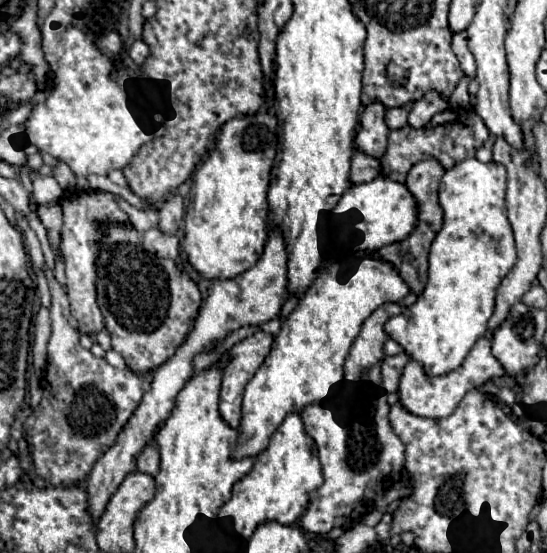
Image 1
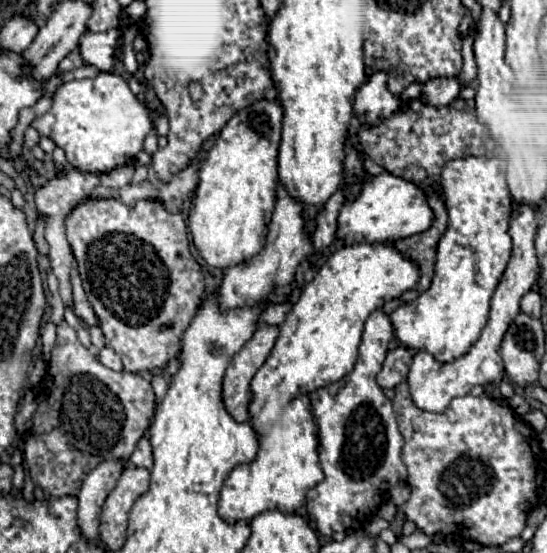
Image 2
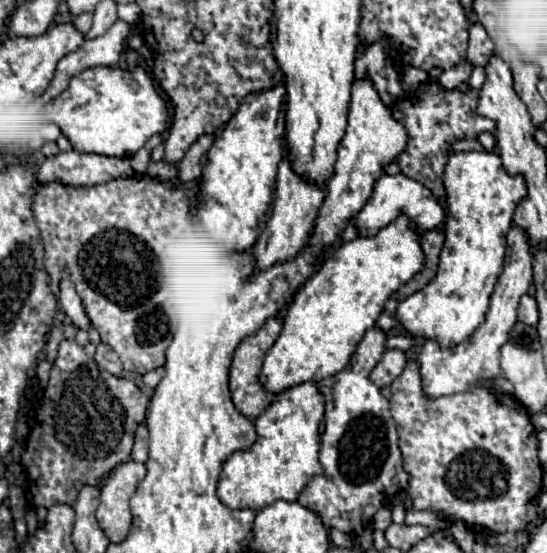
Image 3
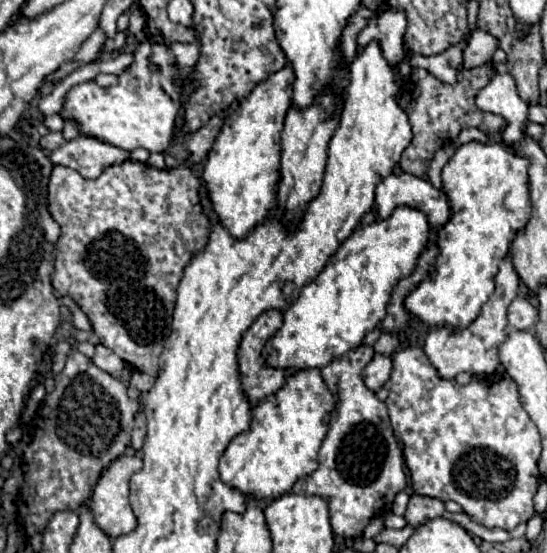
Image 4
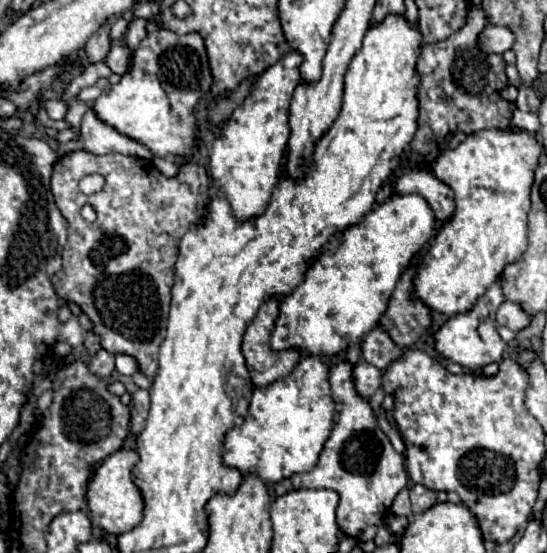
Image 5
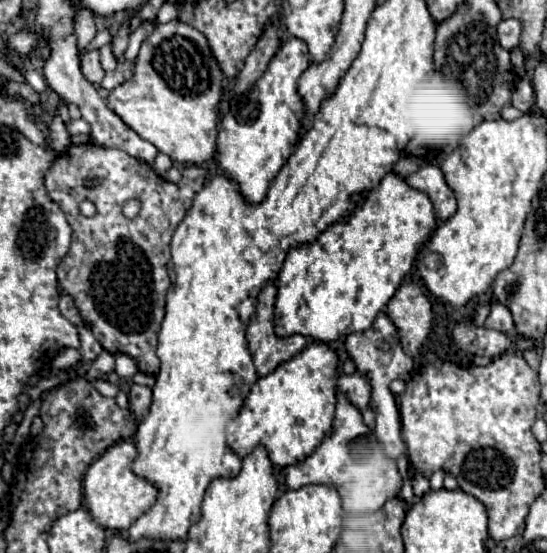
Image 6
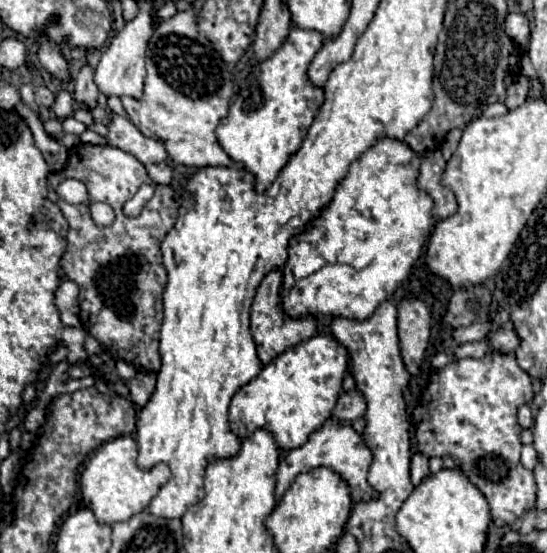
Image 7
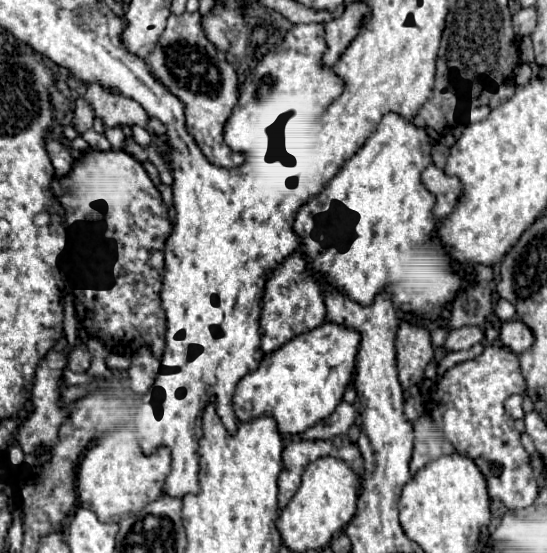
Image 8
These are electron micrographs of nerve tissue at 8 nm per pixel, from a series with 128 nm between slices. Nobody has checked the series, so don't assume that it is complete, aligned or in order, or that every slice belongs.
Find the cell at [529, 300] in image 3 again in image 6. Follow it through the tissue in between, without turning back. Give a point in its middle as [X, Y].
[500, 319]

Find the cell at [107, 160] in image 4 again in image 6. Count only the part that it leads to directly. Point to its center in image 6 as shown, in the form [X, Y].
[63, 74]

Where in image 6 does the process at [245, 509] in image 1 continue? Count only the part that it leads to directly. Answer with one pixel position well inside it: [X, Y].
[290, 411]

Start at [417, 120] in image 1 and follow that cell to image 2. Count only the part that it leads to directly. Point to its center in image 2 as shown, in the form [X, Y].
[441, 92]

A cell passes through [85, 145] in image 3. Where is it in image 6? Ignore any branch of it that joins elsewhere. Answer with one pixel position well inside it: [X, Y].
[172, 101]

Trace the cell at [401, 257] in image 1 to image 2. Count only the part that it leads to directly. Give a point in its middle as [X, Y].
[421, 249]

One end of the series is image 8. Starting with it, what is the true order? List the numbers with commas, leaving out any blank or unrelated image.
8, 7, 6, 5, 4, 3, 2, 1

